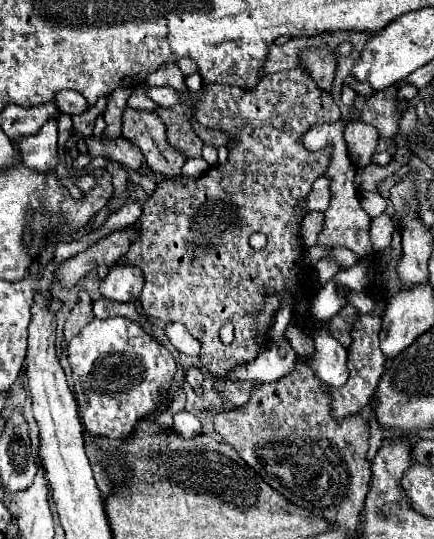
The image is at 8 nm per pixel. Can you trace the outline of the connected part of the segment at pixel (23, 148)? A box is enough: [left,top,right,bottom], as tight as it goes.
[17,120,61,174]

